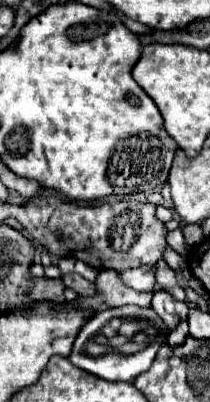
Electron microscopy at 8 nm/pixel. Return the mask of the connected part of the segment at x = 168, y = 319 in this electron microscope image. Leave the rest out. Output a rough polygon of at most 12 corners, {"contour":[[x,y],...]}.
{"contour":[[167,291],[153,295],[155,313],[169,329],[187,319],[189,307]]}

